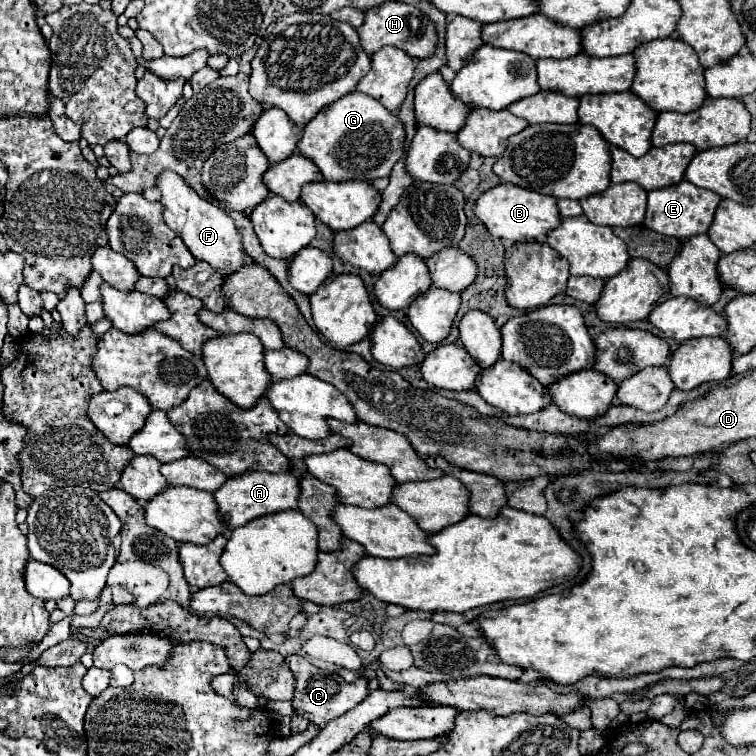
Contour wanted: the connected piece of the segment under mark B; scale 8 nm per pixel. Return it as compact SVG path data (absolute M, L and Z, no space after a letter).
M500 183L488 189L474 205L476 217L486 225L486 229L508 243L518 241L540 241L546 243L548 231L556 229L560 223L560 213L556 207L556 199L550 195L540 195L528 189L520 189L518 185Z

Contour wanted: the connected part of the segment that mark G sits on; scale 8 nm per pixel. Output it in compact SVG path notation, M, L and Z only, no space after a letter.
M352 91L324 107L324 111L304 127L298 151L316 163L326 181L374 181L378 177L388 177L394 163L402 157L404 125L370 95Z

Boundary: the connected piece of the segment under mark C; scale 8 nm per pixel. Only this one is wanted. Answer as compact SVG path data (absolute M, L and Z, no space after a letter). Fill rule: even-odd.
M290 655L288 657L288 667L292 669L294 679L296 679L296 695L292 699L292 707L294 707L296 715L308 719L318 729L324 729L326 723L330 723L332 719L338 719L346 711L350 711L354 705L364 701L364 697L370 693L368 691L368 681L364 677L360 677L356 683L346 683L340 675L324 673L322 669L314 667L312 663L308 663L300 655Z

